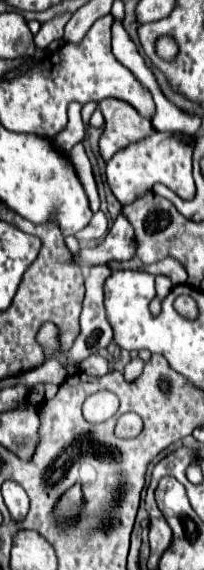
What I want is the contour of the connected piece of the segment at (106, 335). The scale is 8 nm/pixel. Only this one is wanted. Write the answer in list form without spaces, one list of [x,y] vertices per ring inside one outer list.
[[[94,265],[86,277],[86,297],[80,315],[80,333],[68,351],[70,361],[80,363],[88,355],[106,349],[112,343],[112,327],[106,319],[102,285],[108,279],[110,269],[106,265]]]

